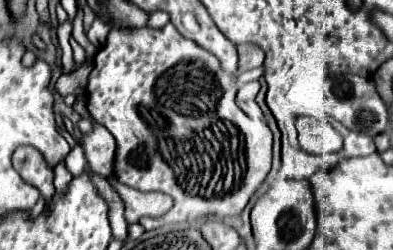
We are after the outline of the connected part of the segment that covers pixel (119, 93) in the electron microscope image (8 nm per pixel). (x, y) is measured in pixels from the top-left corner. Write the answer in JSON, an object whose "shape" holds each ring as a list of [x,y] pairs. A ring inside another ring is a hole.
{"shape":[[[174,24],[164,28],[140,28],[140,30],[112,30],[106,38],[106,44],[98,50],[94,58],[94,70],[88,78],[88,110],[92,118],[102,124],[118,142],[116,150],[116,172],[122,178],[122,184],[132,186],[140,192],[164,192],[172,196],[174,206],[168,214],[160,218],[144,216],[140,224],[146,230],[164,226],[168,222],[192,224],[204,216],[234,216],[244,210],[250,196],[258,190],[272,166],[272,132],[270,128],[258,128],[256,122],[240,110],[236,104],[236,76],[224,72],[214,54],[196,42],[184,38]],[[166,104],[178,104],[178,112]],[[194,142],[196,146],[212,146],[216,156],[226,156],[226,168],[220,174],[212,174],[212,184],[200,184],[202,188],[182,188],[180,174],[188,174],[184,164],[186,144]]]}

